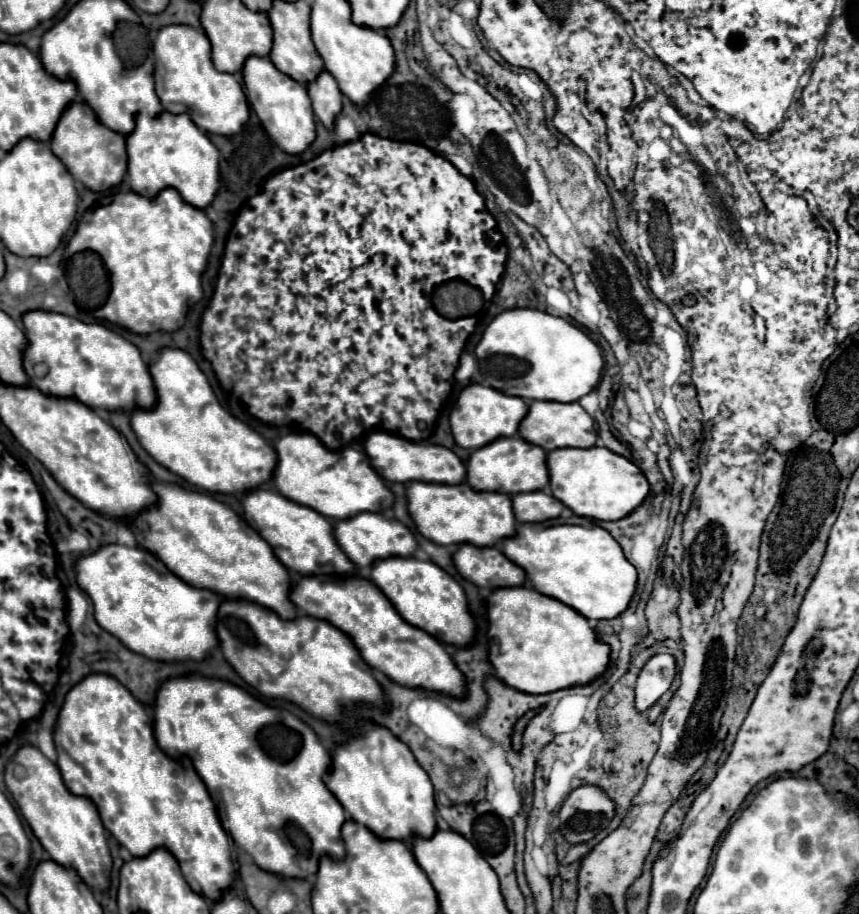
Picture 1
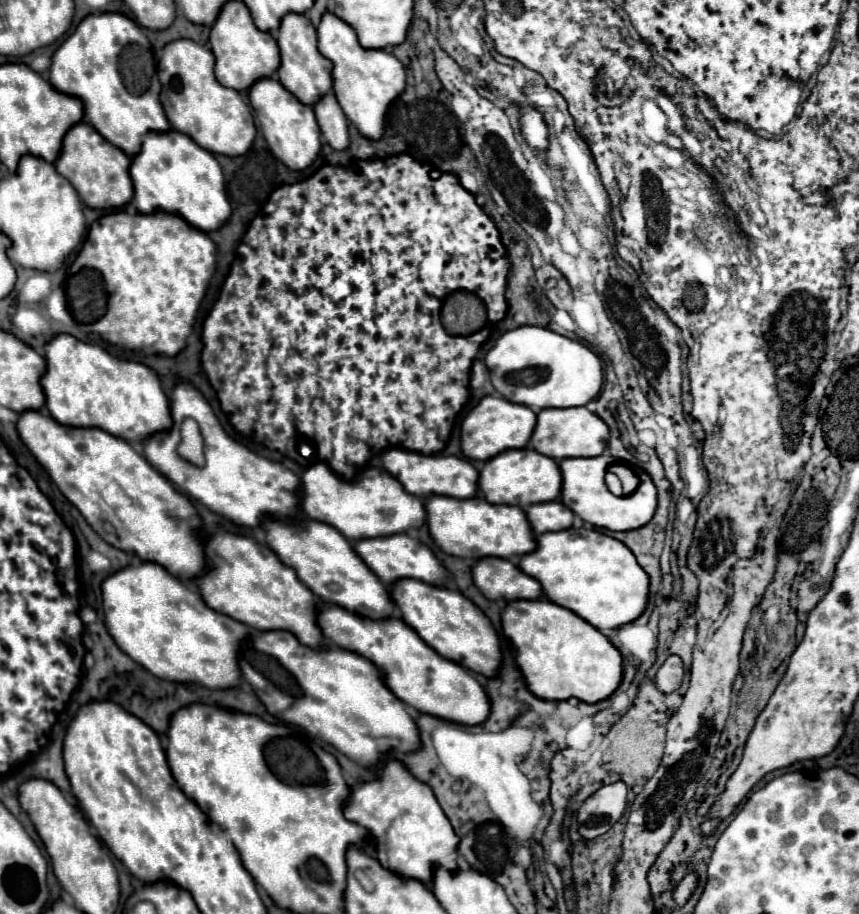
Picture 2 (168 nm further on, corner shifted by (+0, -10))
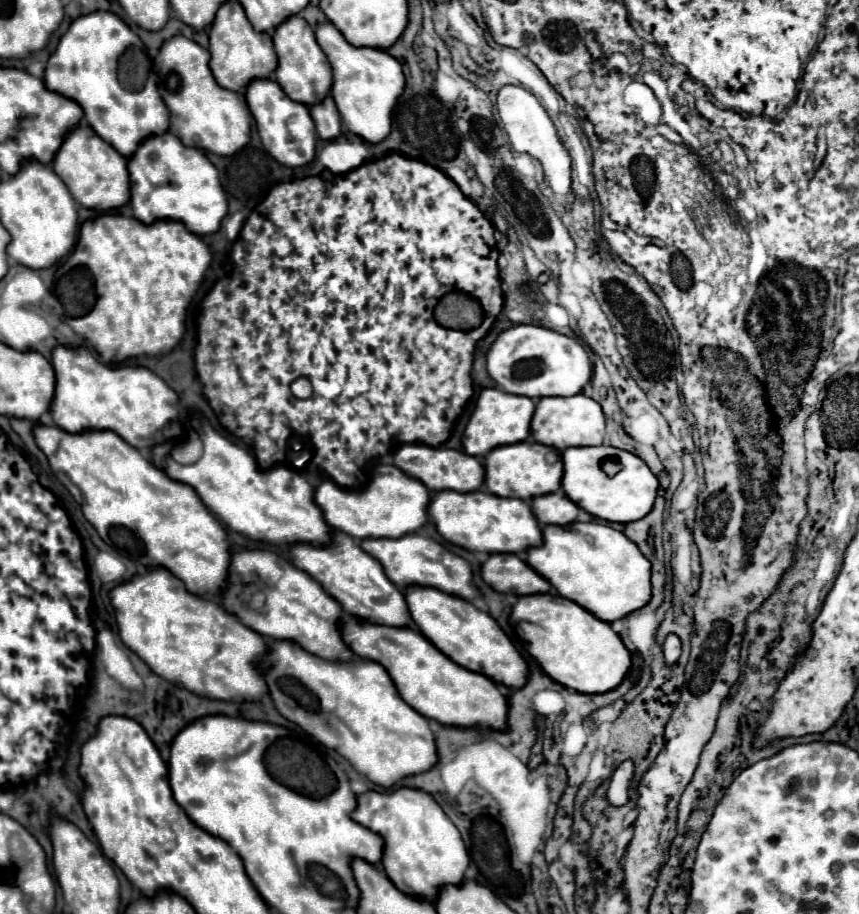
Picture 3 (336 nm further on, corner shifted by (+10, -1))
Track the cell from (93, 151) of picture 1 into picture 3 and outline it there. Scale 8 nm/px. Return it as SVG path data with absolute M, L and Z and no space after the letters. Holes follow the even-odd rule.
M83 122L81 126L77 126L75 130L71 130L65 136L65 142L53 160L53 170L69 186L69 192L81 206L89 206L91 210L115 210L129 202L129 172L125 170L125 162L127 160L117 150L113 150L113 146L109 146L105 140L101 140L93 132L93 128Z

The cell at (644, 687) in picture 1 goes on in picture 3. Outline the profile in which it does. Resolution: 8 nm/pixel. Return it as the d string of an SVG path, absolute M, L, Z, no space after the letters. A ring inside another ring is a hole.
M669 634L665 644L663 644L663 652L665 652L665 662L667 664L675 664L681 656L681 640L677 634Z

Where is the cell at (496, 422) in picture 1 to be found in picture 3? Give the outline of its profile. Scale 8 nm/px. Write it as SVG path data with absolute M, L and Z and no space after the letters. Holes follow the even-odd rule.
M485 388L477 398L477 406L471 414L471 420L469 420L467 428L465 428L465 436L463 436L465 452L471 454L471 456L483 458L489 450L497 448L497 446L527 440L533 410L535 410L535 402L531 398L505 394L499 388Z

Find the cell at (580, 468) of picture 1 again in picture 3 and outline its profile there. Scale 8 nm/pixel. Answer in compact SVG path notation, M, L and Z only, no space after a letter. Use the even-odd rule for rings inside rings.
M587 446L587 448L567 448L563 452L563 490L565 494L583 510L595 518L607 522L635 522L647 516L653 508L659 480L649 470L649 466L631 452L613 446ZM605 460L619 460L621 470L615 476L607 476L603 470Z

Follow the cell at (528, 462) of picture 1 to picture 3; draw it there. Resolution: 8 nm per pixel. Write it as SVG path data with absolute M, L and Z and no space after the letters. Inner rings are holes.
M533 440L497 446L485 456L485 486L495 496L529 500L535 498L537 494L557 492L561 488L561 478L563 478L563 460L559 450L553 450L551 446L541 446Z

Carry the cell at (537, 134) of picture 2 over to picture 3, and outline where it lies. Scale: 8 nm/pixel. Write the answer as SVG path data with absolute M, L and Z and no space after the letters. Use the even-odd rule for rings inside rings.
M503 86L497 92L497 112L503 120L503 128L509 136L511 148L515 152L525 152L525 154L537 158L543 166L543 172L545 172L545 178L547 178L551 190L555 194L563 196L567 204L573 204L575 194L571 190L571 156L569 156L563 140L559 138L553 120L547 116L547 112L539 104L539 100L521 86Z

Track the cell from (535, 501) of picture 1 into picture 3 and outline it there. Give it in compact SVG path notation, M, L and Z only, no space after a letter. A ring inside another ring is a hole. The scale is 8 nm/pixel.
M563 490L533 498L531 508L543 526L549 526L549 524L565 526L575 522L579 514L579 506L571 502Z

